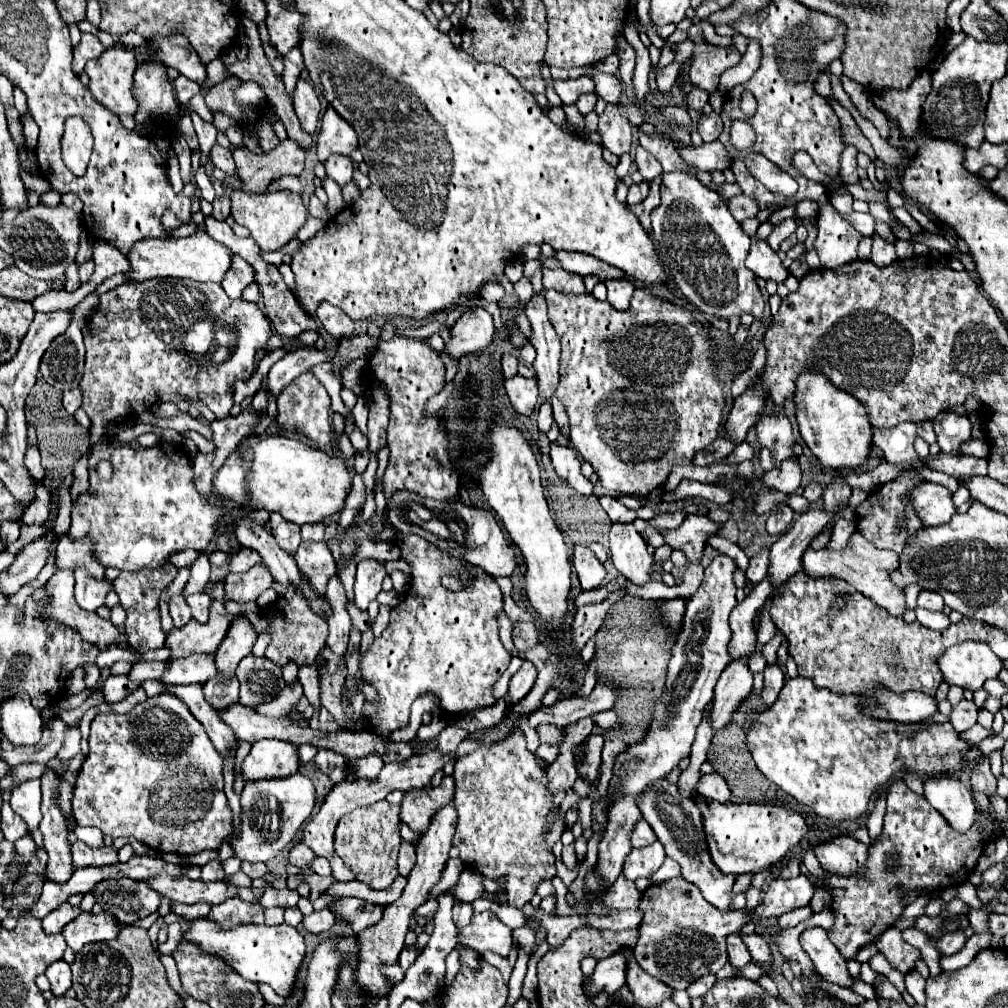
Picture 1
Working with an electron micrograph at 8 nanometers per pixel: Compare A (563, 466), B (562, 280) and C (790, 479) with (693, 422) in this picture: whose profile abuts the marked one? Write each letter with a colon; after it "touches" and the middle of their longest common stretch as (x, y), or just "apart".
A: touches (577, 452)
B: touches (565, 292)
C: apart

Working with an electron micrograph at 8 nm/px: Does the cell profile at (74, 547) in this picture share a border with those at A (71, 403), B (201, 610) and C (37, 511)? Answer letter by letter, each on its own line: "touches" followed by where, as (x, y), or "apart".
A: apart
B: apart
C: apart

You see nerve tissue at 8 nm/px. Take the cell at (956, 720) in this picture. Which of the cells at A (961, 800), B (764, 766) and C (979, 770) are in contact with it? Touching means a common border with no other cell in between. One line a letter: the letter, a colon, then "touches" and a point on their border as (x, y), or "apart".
A: apart
B: touches (953, 726)
C: apart

